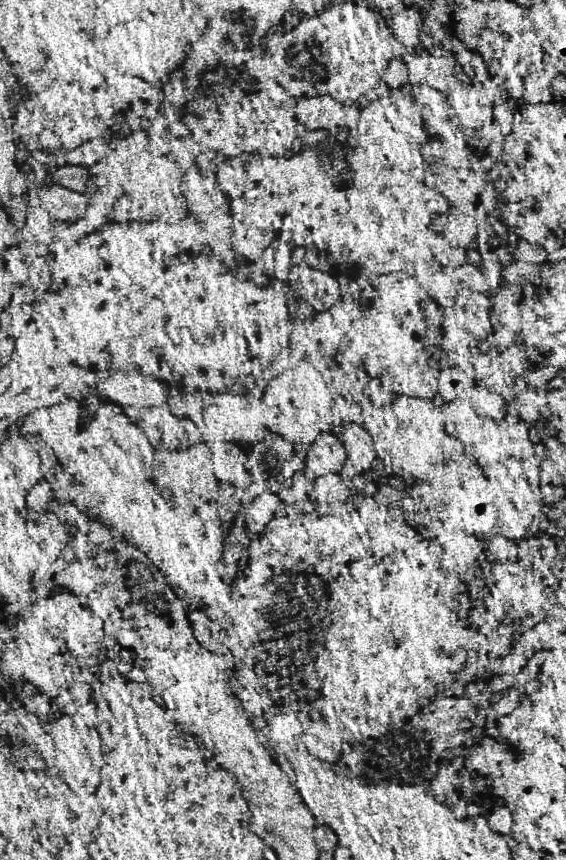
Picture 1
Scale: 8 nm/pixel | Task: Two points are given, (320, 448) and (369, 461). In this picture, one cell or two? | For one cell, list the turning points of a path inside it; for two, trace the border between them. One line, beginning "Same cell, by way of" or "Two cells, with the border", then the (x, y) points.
Two cells, with the border (335, 430), (336, 434), (339, 435), (339, 437), (343, 440), (343, 445), (347, 450), (347, 462)

